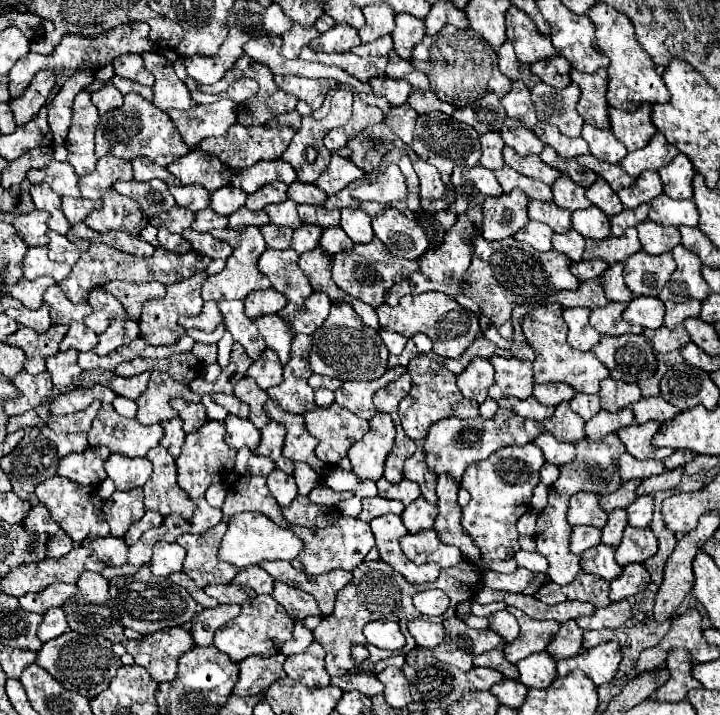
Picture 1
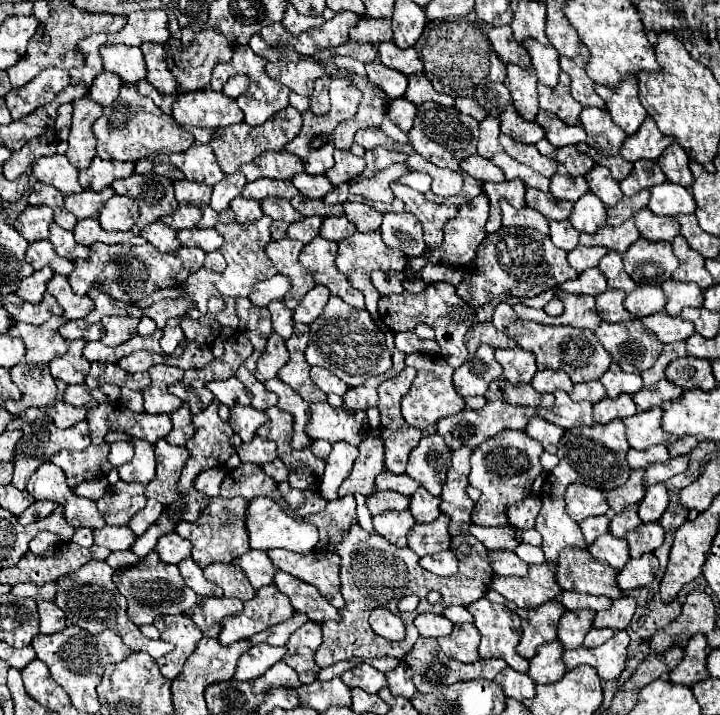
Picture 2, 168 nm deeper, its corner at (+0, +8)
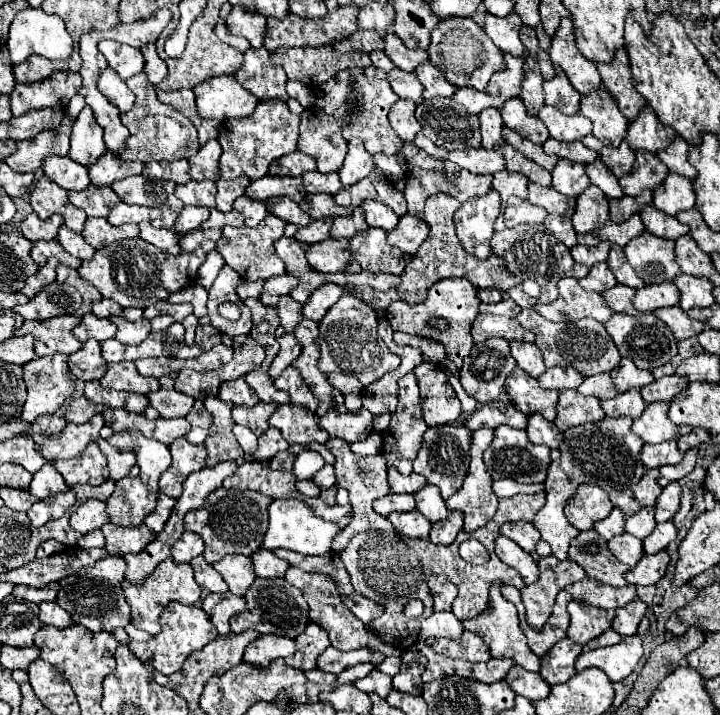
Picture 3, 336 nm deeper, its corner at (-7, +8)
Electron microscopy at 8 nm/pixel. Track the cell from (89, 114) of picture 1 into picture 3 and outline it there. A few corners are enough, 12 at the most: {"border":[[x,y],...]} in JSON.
{"border":[[90,106],[72,126],[68,156],[92,166],[106,152]]}

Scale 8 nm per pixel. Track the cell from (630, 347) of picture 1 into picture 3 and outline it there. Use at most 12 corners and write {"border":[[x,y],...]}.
{"border":[[652,312],[604,324],[622,358],[652,370],[676,354],[676,338]]}

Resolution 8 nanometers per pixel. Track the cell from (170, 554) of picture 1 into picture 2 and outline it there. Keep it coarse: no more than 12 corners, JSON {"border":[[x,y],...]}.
{"border":[[177,532],[163,534],[155,546],[165,564],[191,556],[191,542]]}

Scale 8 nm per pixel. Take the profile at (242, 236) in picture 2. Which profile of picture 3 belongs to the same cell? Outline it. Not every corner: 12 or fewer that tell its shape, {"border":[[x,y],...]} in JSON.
{"border":[[286,222],[224,226],[218,252],[244,280],[286,274],[274,242]]}

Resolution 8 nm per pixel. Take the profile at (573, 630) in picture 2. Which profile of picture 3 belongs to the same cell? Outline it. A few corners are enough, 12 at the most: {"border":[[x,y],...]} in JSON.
{"border":[[568,604],[568,638],[580,646],[606,632],[614,610]]}

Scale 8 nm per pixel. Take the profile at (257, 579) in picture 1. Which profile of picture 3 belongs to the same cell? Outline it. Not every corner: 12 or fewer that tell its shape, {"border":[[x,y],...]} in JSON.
{"border":[[266,548],[252,558],[258,578],[278,578],[290,568]]}

